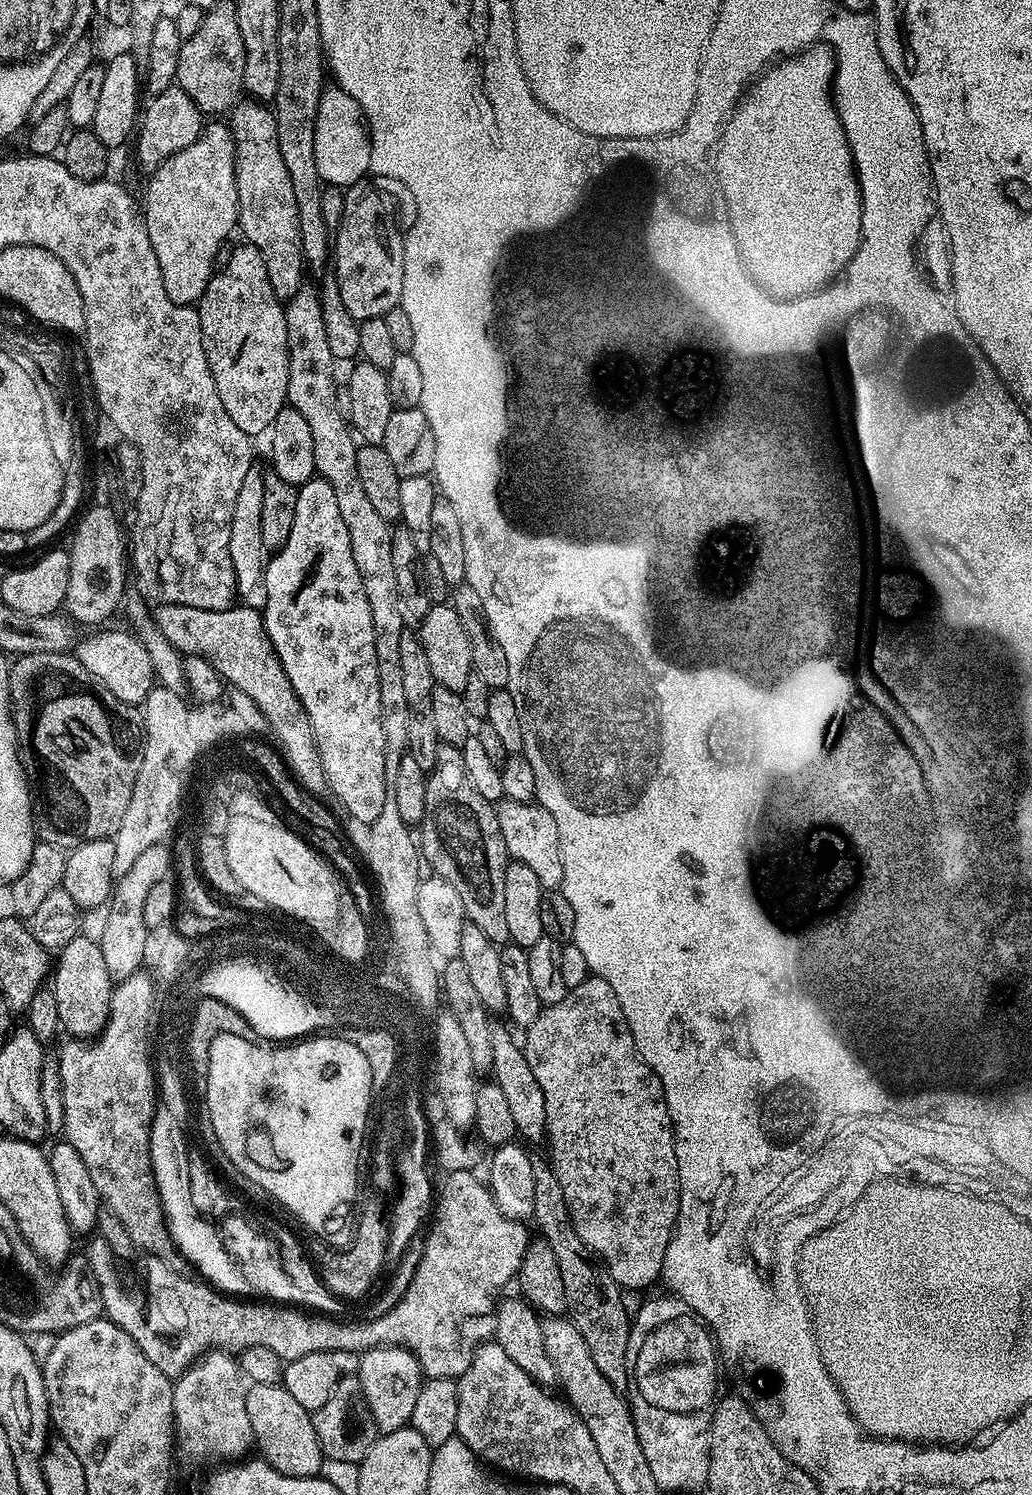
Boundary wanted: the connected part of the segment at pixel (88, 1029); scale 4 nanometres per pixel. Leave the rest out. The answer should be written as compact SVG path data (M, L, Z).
M87 934L75 936L64 948L59 949L54 960L54 971L50 976L50 988L58 1002L58 1018L61 1029L69 1037L91 1041L100 1035L108 1021L110 998L114 982L102 962L102 950L95 939Z

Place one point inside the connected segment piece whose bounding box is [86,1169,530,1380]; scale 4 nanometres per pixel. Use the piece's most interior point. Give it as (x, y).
(448, 1309)

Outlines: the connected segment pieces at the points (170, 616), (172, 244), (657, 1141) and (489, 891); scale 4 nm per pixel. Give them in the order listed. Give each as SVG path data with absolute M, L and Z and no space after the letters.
M161 604L155 610L155 631L161 632L166 642L184 656L206 658L225 685L246 694L265 716L268 732L276 735L278 751L292 775L312 795L323 797L328 792L328 779L320 761L314 732L310 730L310 720L306 718L272 643L264 633L263 615L257 609L255 612L252 608L239 606L202 610L181 604Z
M209 123L199 138L186 146L186 150L166 158L166 162L151 169L149 176L152 177L144 192L144 204L142 200L142 215L170 302L192 306L199 301L214 275L216 253L221 251L223 245L220 243L227 238L231 228L233 231L237 227L235 161L236 150L232 146L231 127L227 123Z
M589 975L578 986L567 989L562 1002L554 1002L541 1007L538 1018L530 1025L522 1036L522 1050L526 1054L526 1062L530 1062L530 1070L542 1088L542 1098L546 1102L546 1149L552 1172L558 1178L558 1186L562 1186L562 1194L566 1198L566 1206L578 1232L578 1238L594 1252L606 1266L610 1278L619 1284L621 1289L648 1288L655 1280L661 1279L666 1258L666 1246L670 1242L672 1232L676 1229L678 1206L680 1205L680 1179L676 1165L676 1141L672 1139L672 1119L664 1101L664 1092L660 1089L660 1080L652 1075L651 1068L636 1053L634 1038L628 1029L626 1018L622 1014L622 1006L618 1006L618 998L614 998L614 990L601 976Z
M440 744L438 750L440 750L440 753L436 756L437 764L433 766L432 773L431 770L427 773L424 782L425 812L422 821L422 829L424 828L424 844L422 840L422 848L426 853L427 867L429 864L429 866L432 867L429 869L431 869L435 875L446 878L446 882L450 882L450 886L454 886L454 890L458 890L458 898L462 898L462 906L464 907L464 915L467 923L478 926L478 930L482 930L482 934L486 934L486 938L490 938L494 942L507 941L508 931L506 930L506 914L504 910L504 866L506 863L506 853L504 843L500 837L500 827L496 825L495 811L490 807L489 801L483 800L482 797L477 794L473 783L469 779L468 773L465 771L461 749L451 744Z

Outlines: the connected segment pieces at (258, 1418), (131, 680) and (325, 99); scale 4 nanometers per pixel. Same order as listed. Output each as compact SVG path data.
M249 1383L246 1394L246 1415L250 1418L250 1430L255 1447L260 1447L259 1455L278 1470L278 1474L290 1478L310 1478L319 1476L320 1467L325 1460L318 1446L318 1434L314 1434L314 1422L312 1413L307 1412L290 1393L285 1390L283 1383L278 1384L254 1384Z
M96 630L93 636L88 636L84 641L77 643L74 648L74 655L77 662L83 666L89 674L99 683L103 684L106 690L110 690L110 694L114 694L114 698L118 698L118 702L130 704L133 706L143 705L144 700L154 687L154 677L150 664L150 658L147 650L140 640L137 639L131 631L126 632L100 632L104 630Z
M339 86L331 87L325 87L321 91L318 110L314 118L314 166L325 185L340 184L339 186L347 186L357 183L363 177L360 175L369 171L369 141L366 139L366 121L360 107L354 102L354 98L350 98L350 94L346 94L346 90L342 90Z

